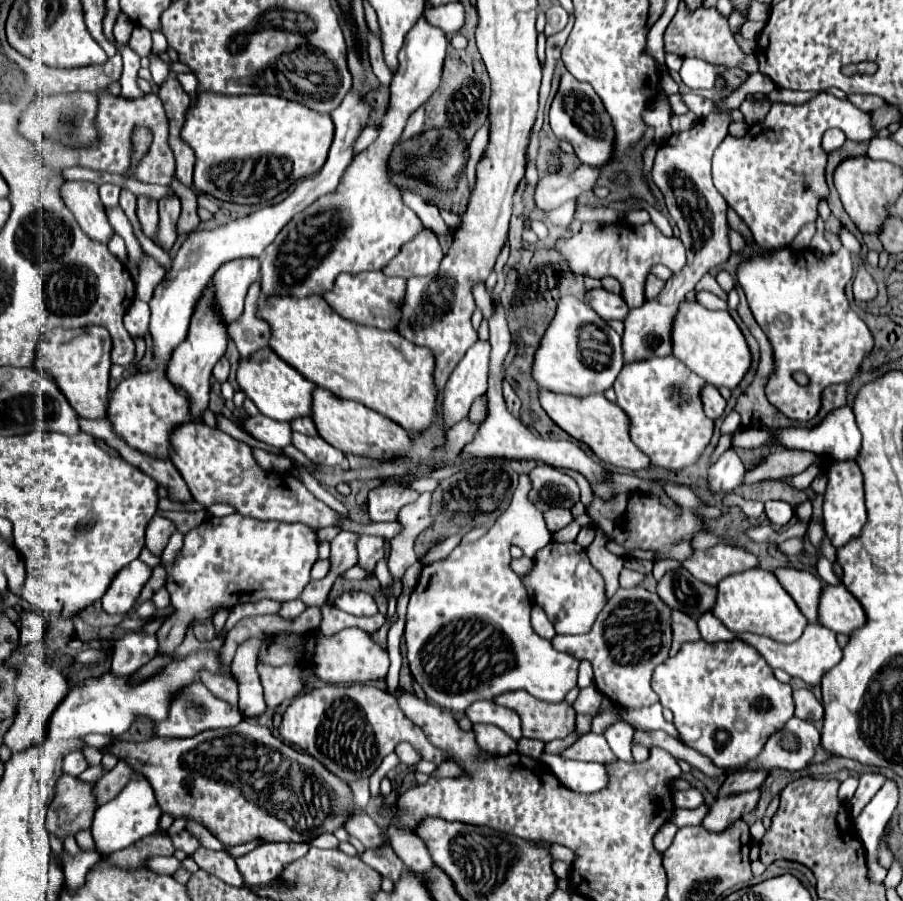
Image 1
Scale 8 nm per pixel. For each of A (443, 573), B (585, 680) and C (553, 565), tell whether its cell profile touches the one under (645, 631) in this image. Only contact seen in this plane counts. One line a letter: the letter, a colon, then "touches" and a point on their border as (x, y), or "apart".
A: touches (564, 652)
B: touches (591, 667)
C: touches (592, 625)

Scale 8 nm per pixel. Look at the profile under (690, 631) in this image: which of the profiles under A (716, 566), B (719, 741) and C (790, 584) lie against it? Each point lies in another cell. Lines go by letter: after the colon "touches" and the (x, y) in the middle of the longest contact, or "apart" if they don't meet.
A: apart
B: touches (682, 645)
C: apart

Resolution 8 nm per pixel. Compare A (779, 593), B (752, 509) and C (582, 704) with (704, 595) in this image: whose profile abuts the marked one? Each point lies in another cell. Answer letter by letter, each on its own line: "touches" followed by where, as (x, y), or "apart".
A: touches (716, 598)
B: apart
C: apart

